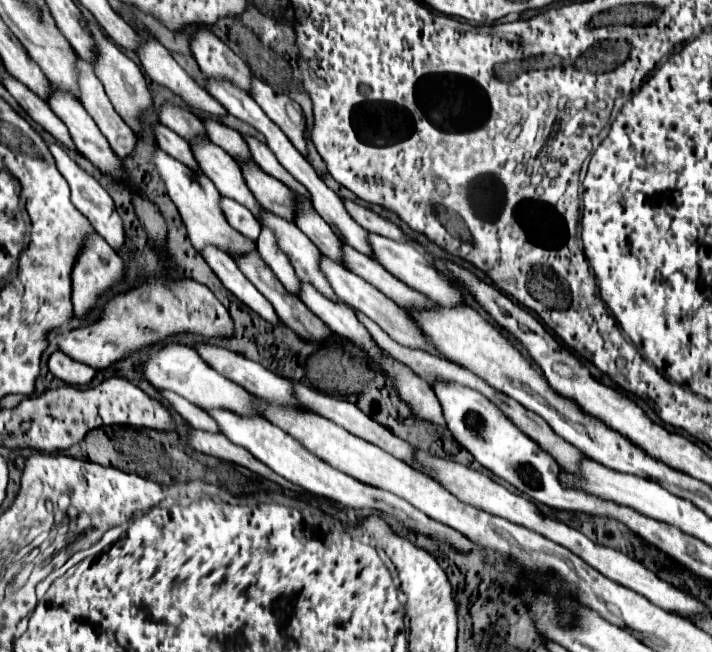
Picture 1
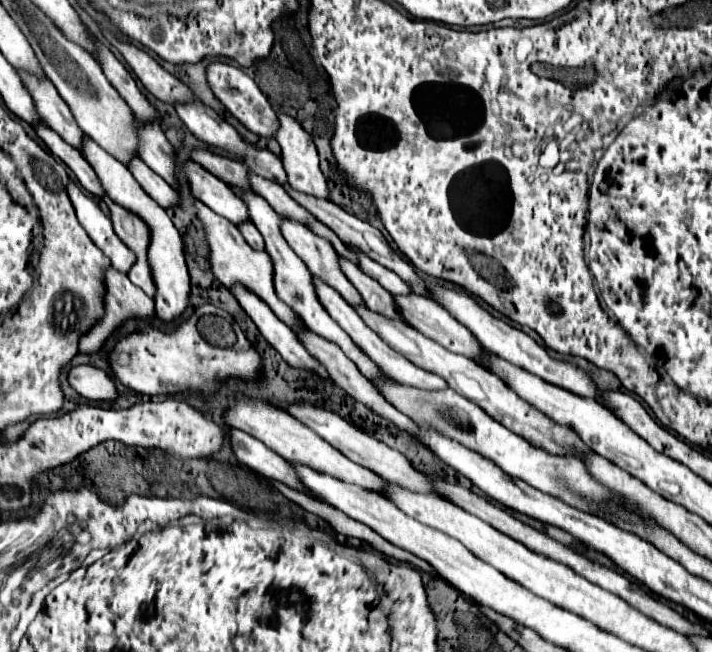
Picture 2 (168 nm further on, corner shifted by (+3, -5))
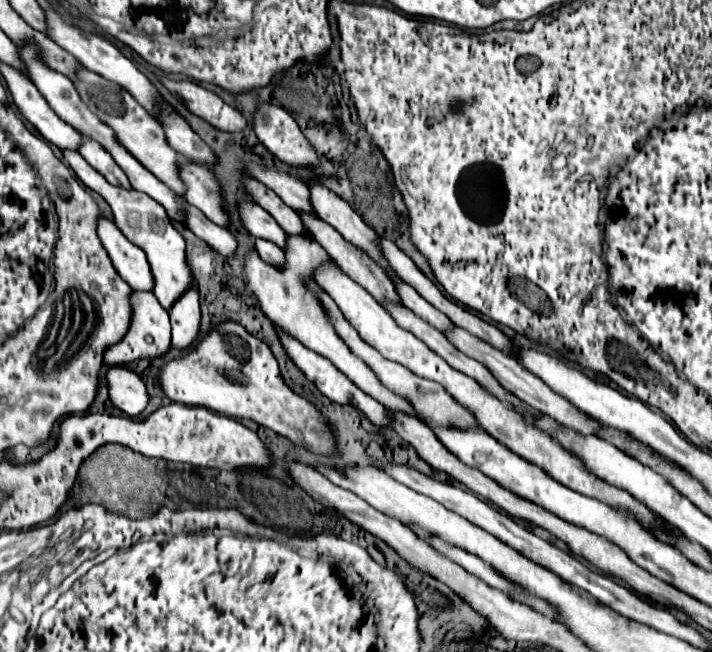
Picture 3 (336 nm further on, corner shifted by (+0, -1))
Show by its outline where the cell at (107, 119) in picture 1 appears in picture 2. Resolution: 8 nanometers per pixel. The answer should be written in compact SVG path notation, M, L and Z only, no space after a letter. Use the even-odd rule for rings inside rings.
M133 157L129 163L127 163L127 169L133 173L133 177L143 185L143 189L161 205L161 207L173 207L179 203L179 197L177 193L173 191L173 187L157 177L157 173L153 173L139 157Z

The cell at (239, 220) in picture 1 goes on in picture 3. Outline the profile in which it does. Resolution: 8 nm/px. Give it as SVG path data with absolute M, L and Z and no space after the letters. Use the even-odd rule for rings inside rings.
M256 239L256 251L258 255L268 261L268 265L284 265L284 253L278 245L274 245L272 241L266 241L266 239Z

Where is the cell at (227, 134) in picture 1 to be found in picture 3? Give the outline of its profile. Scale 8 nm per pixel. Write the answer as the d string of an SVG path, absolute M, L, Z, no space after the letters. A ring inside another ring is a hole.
M302 213L300 217L306 229L312 231L314 239L320 241L320 245L328 251L328 255L336 261L336 265L340 265L340 269L344 269L344 273L352 277L352 281L364 285L364 289L368 289L368 293L372 293L376 301L384 301L384 297L392 297L392 301L400 301L400 297L396 297L396 289L392 289L392 281L364 251L352 247L332 225L324 223L322 219L316 221L314 217L310 219L308 215Z

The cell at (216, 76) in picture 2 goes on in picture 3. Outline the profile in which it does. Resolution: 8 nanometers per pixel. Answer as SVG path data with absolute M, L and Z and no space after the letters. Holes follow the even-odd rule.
M268 103L258 105L254 113L254 133L258 141L282 163L300 169L316 169L318 155L310 141L302 135L298 123L282 107Z

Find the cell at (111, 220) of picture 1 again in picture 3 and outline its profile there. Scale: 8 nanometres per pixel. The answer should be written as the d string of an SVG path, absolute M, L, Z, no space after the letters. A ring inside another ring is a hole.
M100 219L98 221L98 237L102 241L102 245L106 247L116 271L120 273L120 277L134 289L134 291L152 291L152 271L148 269L148 261L146 261L146 255L144 251L140 251L140 247L136 247L134 243L130 243L122 231L108 219Z

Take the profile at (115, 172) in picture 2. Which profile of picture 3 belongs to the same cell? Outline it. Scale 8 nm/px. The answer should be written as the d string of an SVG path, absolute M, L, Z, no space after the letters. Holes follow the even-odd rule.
M186 291L170 309L172 321L172 345L180 351L188 349L200 333L200 305L198 291Z

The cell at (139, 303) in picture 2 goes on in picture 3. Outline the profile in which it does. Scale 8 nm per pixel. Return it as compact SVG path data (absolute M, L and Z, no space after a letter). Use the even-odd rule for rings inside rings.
M134 293L130 297L132 301L132 325L126 333L126 337L112 345L110 349L106 349L104 353L104 363L106 365L126 365L132 363L136 359L156 359L156 357L164 357L170 351L170 319L168 313L164 313L162 305L156 301L154 293Z

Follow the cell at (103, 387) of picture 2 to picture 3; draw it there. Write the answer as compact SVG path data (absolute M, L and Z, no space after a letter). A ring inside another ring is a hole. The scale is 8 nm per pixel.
M112 367L106 373L112 403L128 417L138 417L148 407L148 391L144 381L126 367Z

